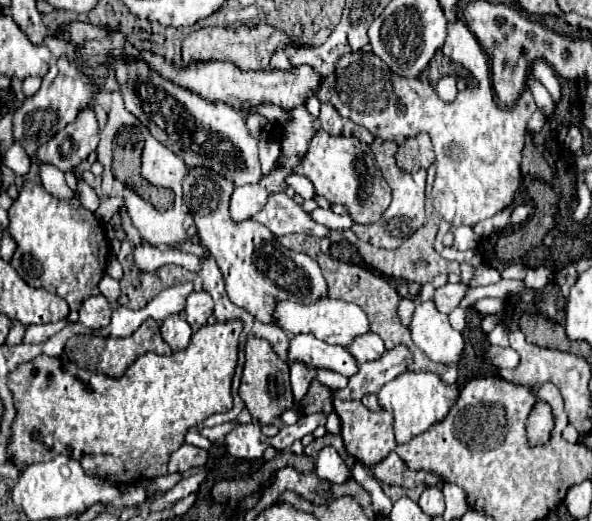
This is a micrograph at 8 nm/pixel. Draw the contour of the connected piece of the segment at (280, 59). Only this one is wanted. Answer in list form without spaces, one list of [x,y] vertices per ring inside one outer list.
[[[280,49],[280,51],[274,51],[274,53],[272,53],[272,59],[270,59],[270,65],[268,65],[268,67],[270,67],[270,69],[290,69],[292,65],[290,65],[286,53]]]

